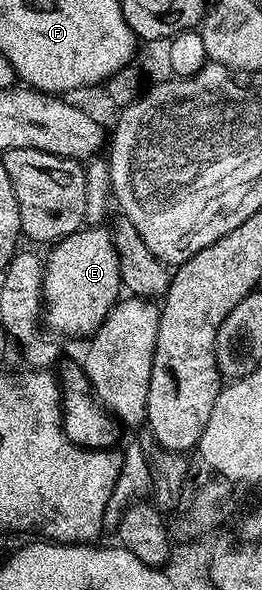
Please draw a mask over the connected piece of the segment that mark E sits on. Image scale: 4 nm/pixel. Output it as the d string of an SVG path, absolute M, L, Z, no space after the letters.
M84 226L69 234L63 240L55 241L51 252L45 256L43 265L43 307L41 320L55 332L63 336L90 337L105 322L112 308L121 299L121 281L119 279L119 259L115 249L115 239L103 226Z

